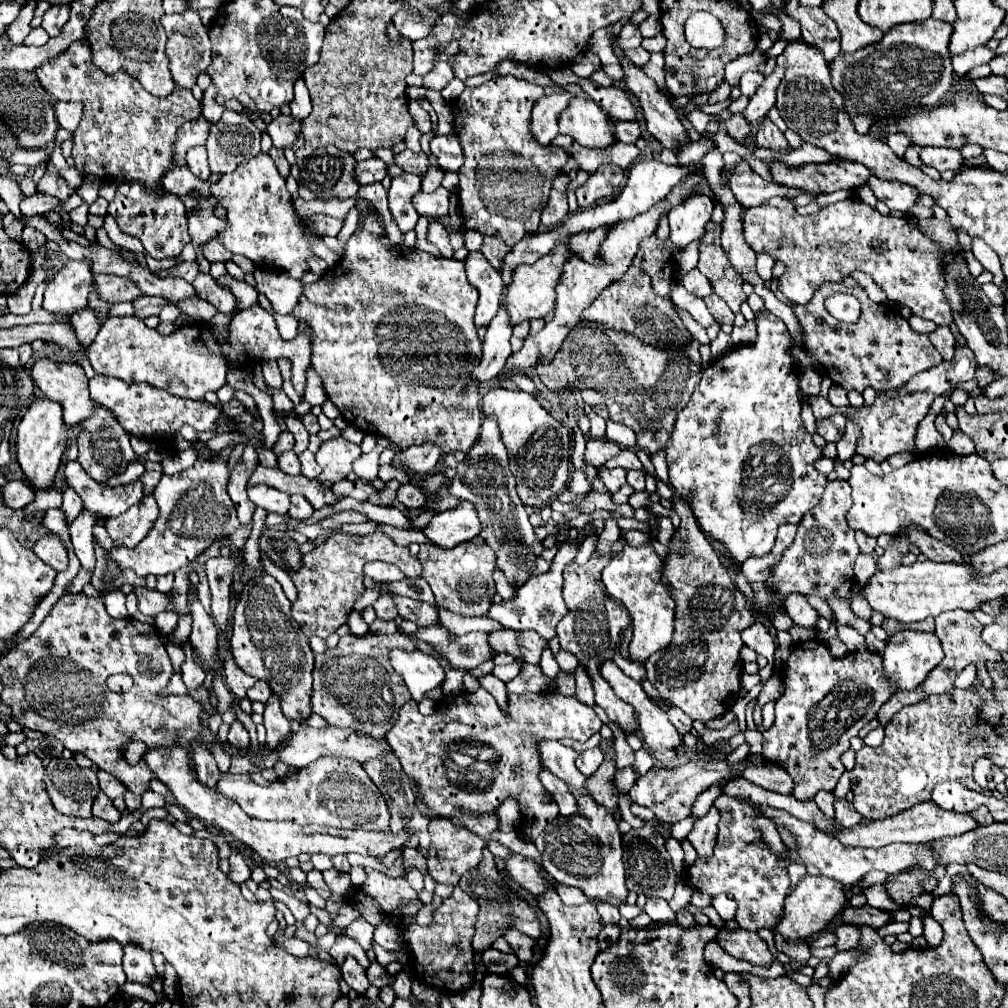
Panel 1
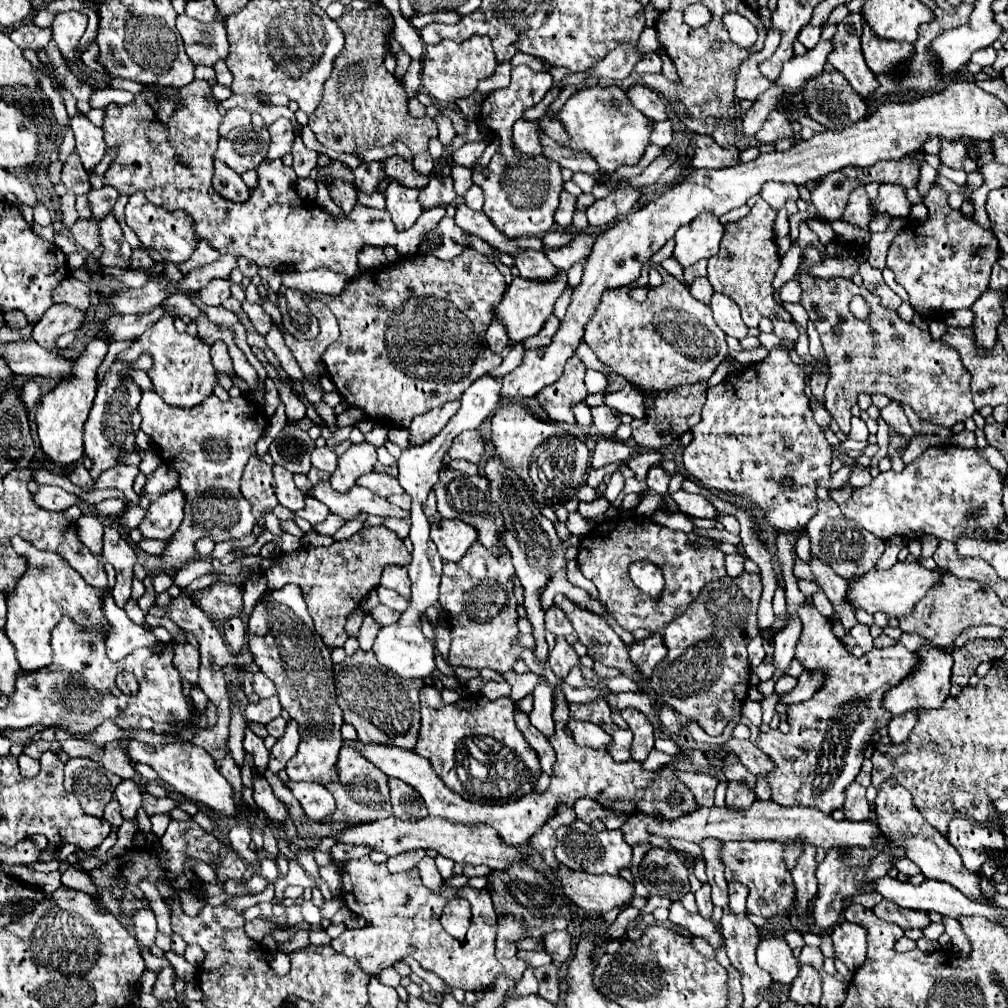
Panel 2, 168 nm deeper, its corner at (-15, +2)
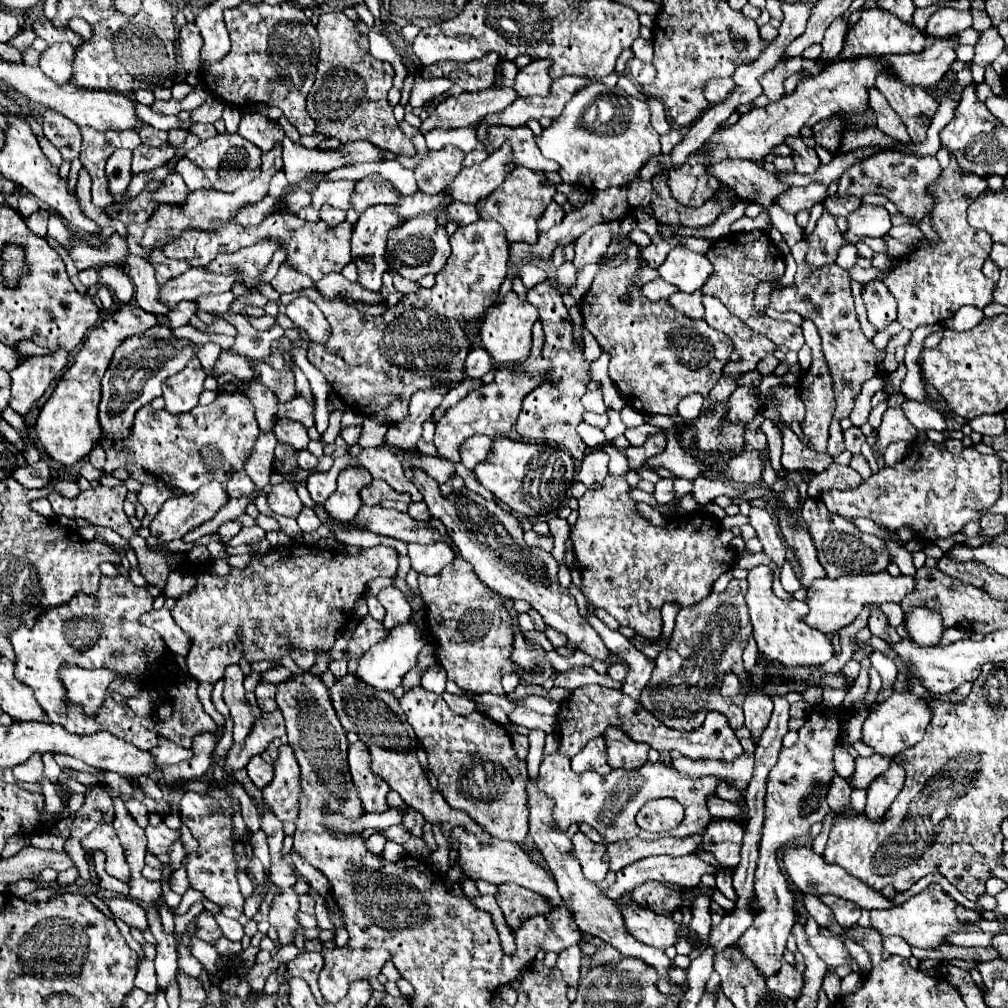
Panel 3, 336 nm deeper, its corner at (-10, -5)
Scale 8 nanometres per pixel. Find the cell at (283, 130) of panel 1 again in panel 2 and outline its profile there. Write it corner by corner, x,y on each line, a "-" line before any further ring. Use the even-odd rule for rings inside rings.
278,118
274,124
268,128
270,132
270,150
266,156
266,162
284,158
292,150
292,140
294,140
294,128
288,118

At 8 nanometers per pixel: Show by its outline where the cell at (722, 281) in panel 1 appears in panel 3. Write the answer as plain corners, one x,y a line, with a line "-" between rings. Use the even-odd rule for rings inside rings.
755,229
755,231
749,231
749,233
731,233
725,239
715,241
709,247
707,257
711,259
715,271
707,279
707,283
703,285
703,295
717,297
735,317
739,317
743,323
747,323
747,327
751,327
755,333
771,339
773,343
785,345
787,349
793,349
793,351
799,351
803,347
805,341
803,341
803,331
801,331
799,325
793,325
789,321
769,319
767,315
761,315
753,305
757,285
761,281
775,281
785,271
783,253
769,239
769,235
765,231

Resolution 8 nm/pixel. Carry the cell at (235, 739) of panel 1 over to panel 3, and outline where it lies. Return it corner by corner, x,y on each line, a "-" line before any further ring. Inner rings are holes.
255,755
255,757
251,757
249,763
247,763
247,773
249,773
251,781
253,781
259,789
263,789
263,787
271,781
273,767
271,767
269,763
265,763
265,761
261,759
261,755

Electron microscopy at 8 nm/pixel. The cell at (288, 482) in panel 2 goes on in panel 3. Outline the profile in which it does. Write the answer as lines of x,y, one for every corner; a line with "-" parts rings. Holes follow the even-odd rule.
279,483
275,485
269,495
267,495
267,501
269,501
269,507
275,515
285,515
285,517
297,517
303,509
303,503
301,499
297,497
295,489
291,483

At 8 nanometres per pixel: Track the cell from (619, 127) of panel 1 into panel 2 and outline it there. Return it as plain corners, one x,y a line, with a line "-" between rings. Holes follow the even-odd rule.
664,120
664,122
656,122
654,124
654,130
652,130
652,144
660,146
660,148
666,148
672,144
672,138
674,138
674,130
672,130
672,124
670,120

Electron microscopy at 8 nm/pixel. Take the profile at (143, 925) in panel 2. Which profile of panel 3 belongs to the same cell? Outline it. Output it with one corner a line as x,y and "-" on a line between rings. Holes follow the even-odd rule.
107,899
105,905
111,909
111,913
115,917
119,917
121,921
125,921
131,929
139,929
141,933
149,929
147,913
143,911
143,907
131,903
131,901
123,901
123,899

